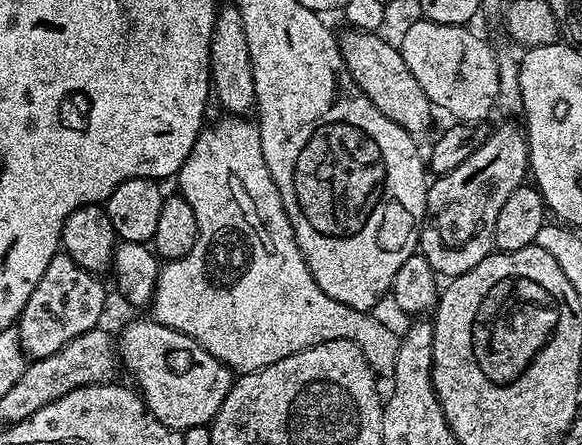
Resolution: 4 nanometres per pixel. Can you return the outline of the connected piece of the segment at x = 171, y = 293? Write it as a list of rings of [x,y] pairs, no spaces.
[[[225,115],[222,118],[222,121],[217,121],[214,125],[212,123],[206,124],[202,128],[200,135],[195,139],[195,150],[199,151],[199,154],[201,153],[201,158],[197,162],[195,162],[196,160],[192,162],[192,165],[194,164],[194,194],[192,193],[191,200],[197,226],[199,227],[199,235],[197,236],[195,247],[191,247],[191,251],[187,251],[187,255],[183,255],[174,261],[165,261],[160,266],[157,289],[154,291],[151,302],[151,310],[153,309],[153,313],[151,313],[152,320],[157,321],[161,325],[171,327],[180,333],[185,333],[191,339],[195,339],[208,353],[215,355],[215,359],[222,361],[228,369],[233,370],[234,374],[237,375],[266,369],[271,367],[271,363],[279,363],[279,359],[287,359],[287,355],[295,355],[299,351],[303,351],[307,347],[315,347],[319,343],[331,343],[335,339],[347,339],[360,347],[367,359],[367,363],[378,378],[392,378],[395,371],[395,355],[399,355],[399,343],[401,342],[398,330],[395,331],[391,326],[384,325],[379,318],[373,317],[377,315],[374,315],[372,312],[356,309],[355,307],[347,307],[343,303],[331,299],[321,290],[319,283],[315,283],[315,279],[299,251],[299,243],[295,239],[295,231],[293,230],[291,219],[283,207],[283,199],[271,179],[271,171],[267,171],[265,166],[263,143],[257,130],[257,121],[253,119],[248,121],[250,118],[245,115]]]

